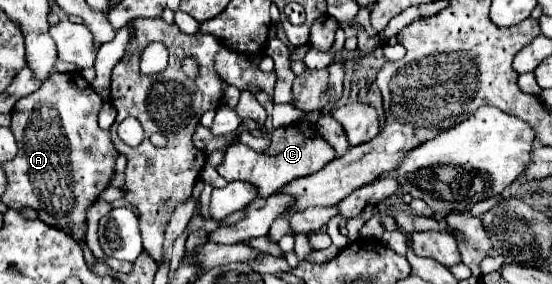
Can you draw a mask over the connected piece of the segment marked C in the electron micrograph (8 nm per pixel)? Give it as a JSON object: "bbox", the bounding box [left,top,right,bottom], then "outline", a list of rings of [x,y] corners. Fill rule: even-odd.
{"bbox":[216,124,334,196],"outline":[[[290,124],[286,128],[280,126],[272,132],[272,142],[266,152],[256,152],[246,144],[228,146],[226,158],[216,170],[226,182],[242,180],[242,182],[252,184],[258,190],[258,196],[270,196],[270,194],[276,194],[288,182],[292,182],[294,178],[318,172],[330,160],[334,160],[334,150],[320,138],[320,134],[314,132],[314,134],[304,136],[304,132],[300,132],[296,124]],[[288,130],[292,134],[288,134]]]}

